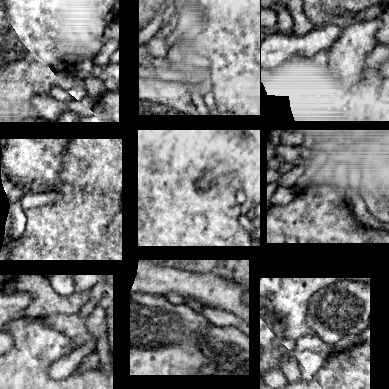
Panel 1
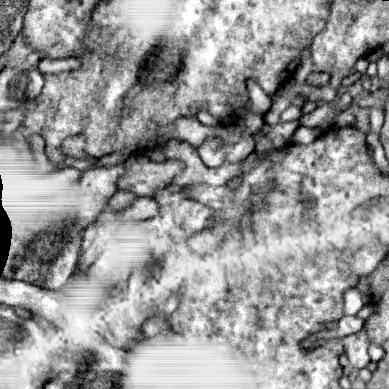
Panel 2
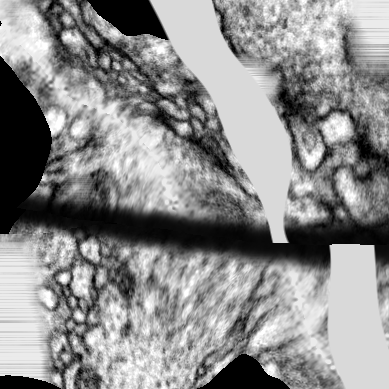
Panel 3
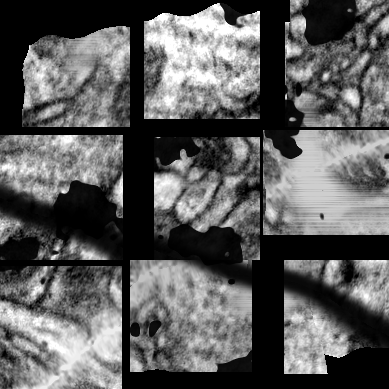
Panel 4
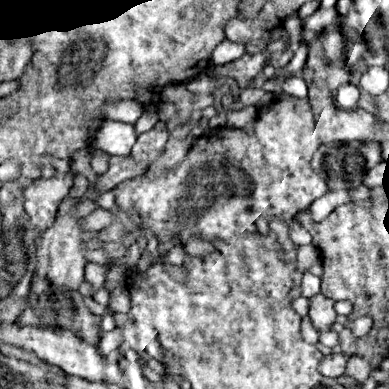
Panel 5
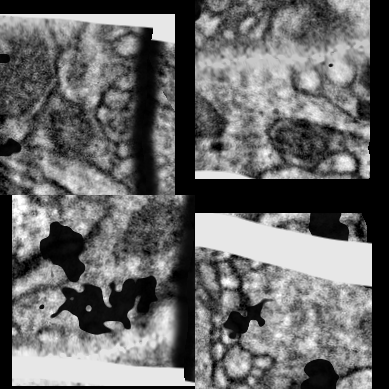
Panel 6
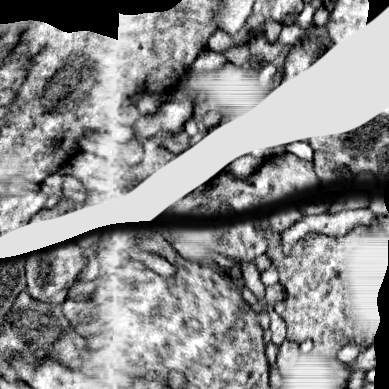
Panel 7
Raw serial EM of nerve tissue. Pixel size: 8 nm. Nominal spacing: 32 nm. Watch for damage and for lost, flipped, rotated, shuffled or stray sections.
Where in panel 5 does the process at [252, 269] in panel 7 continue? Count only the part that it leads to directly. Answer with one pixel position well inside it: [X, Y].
[279, 226]

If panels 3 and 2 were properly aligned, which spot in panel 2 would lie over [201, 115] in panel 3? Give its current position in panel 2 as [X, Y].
[286, 114]

